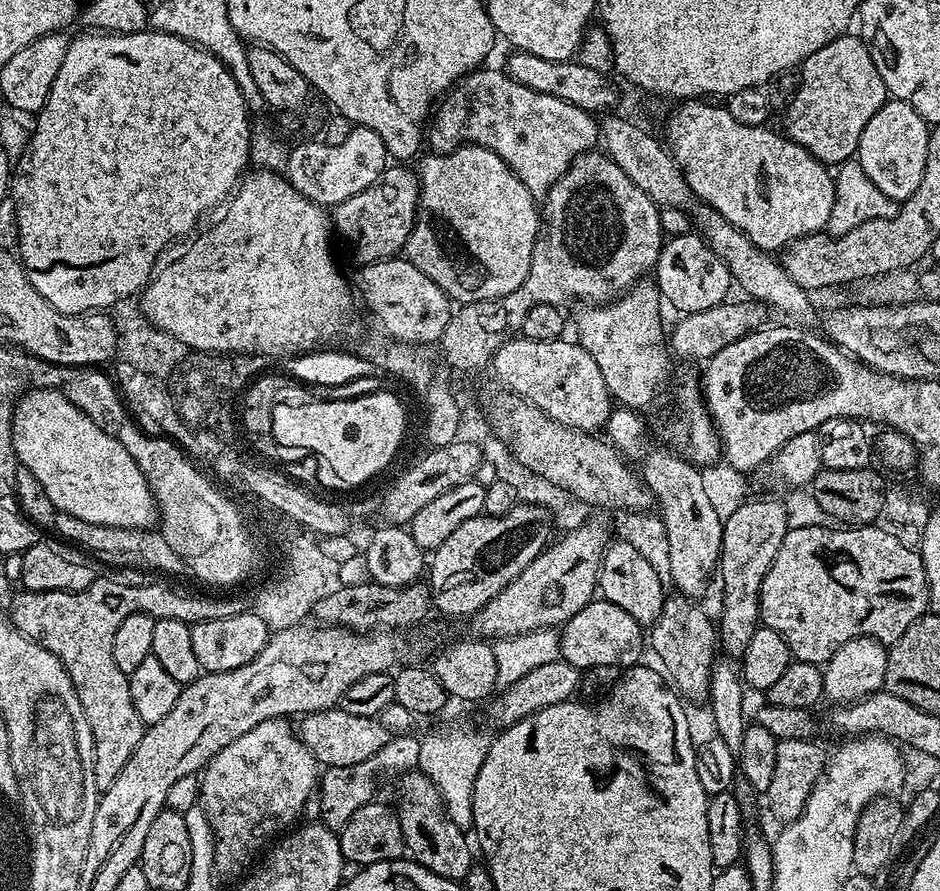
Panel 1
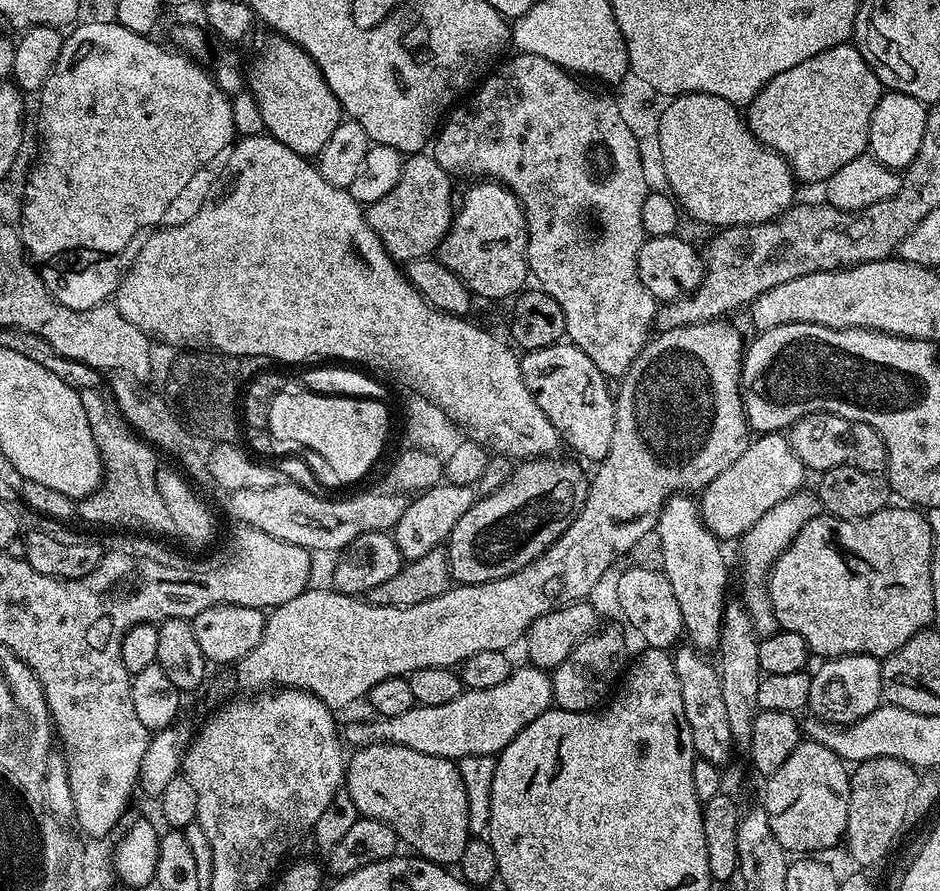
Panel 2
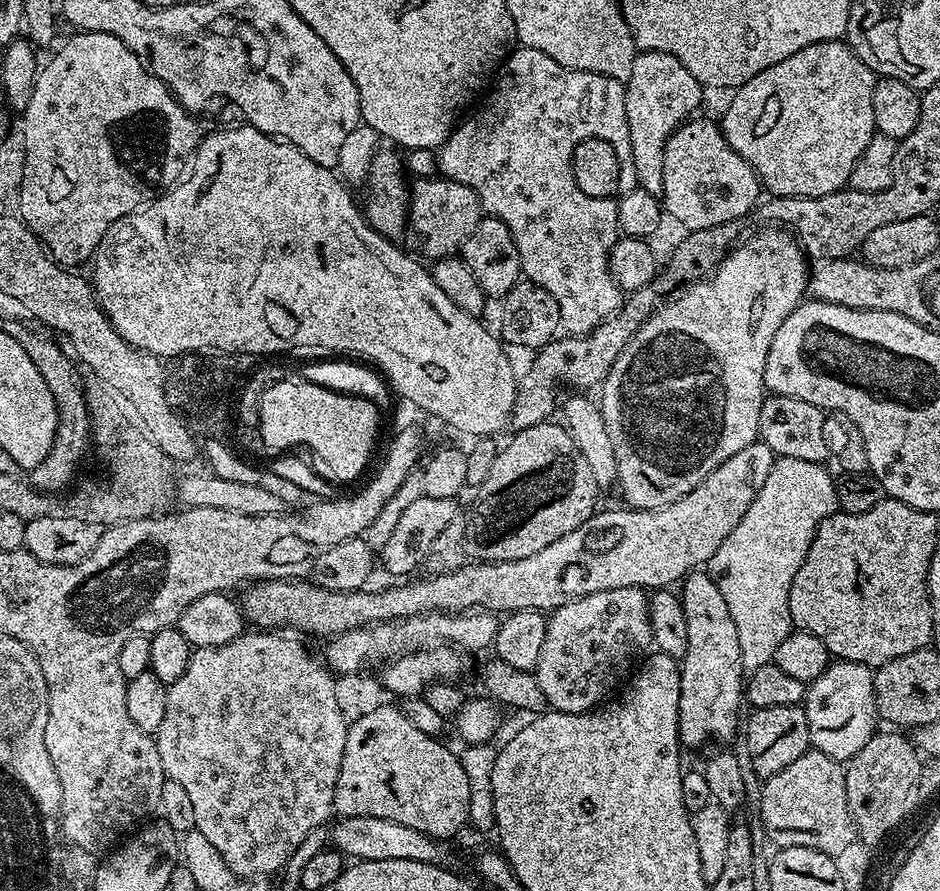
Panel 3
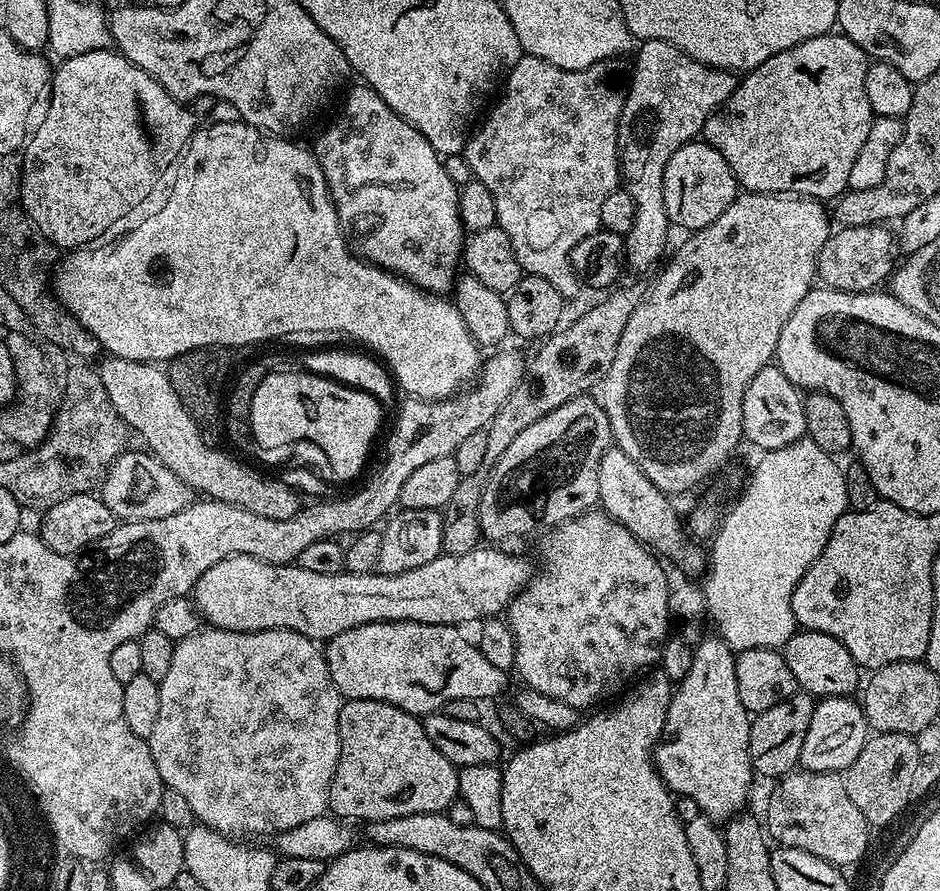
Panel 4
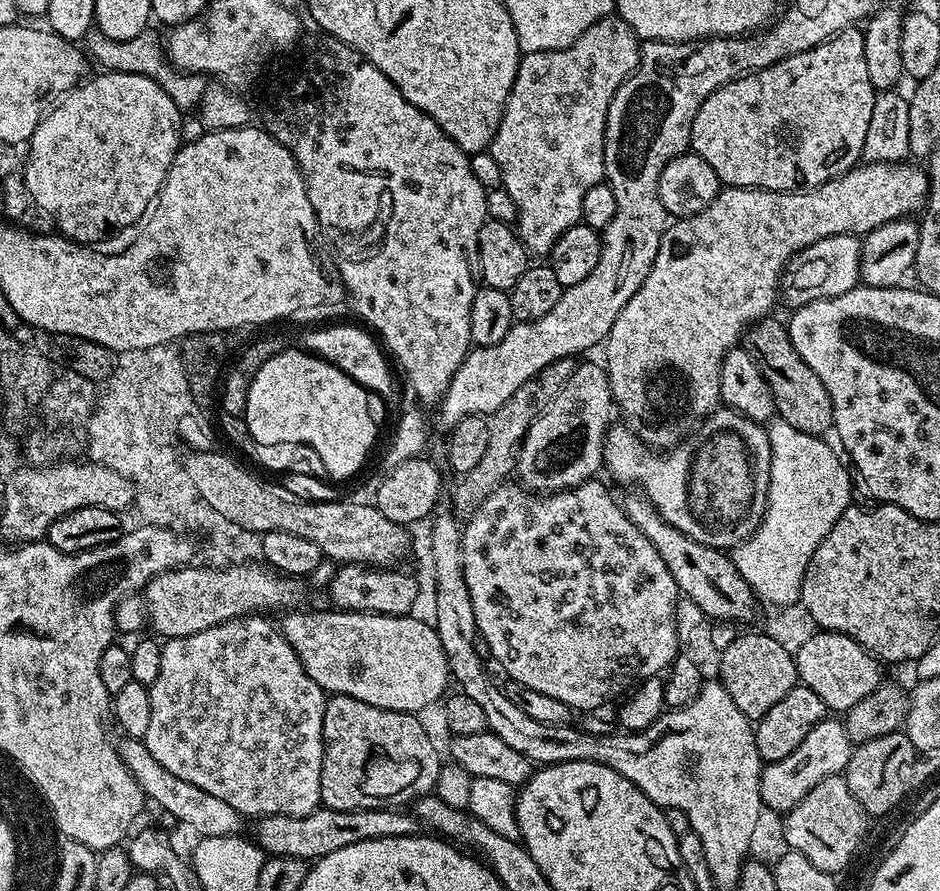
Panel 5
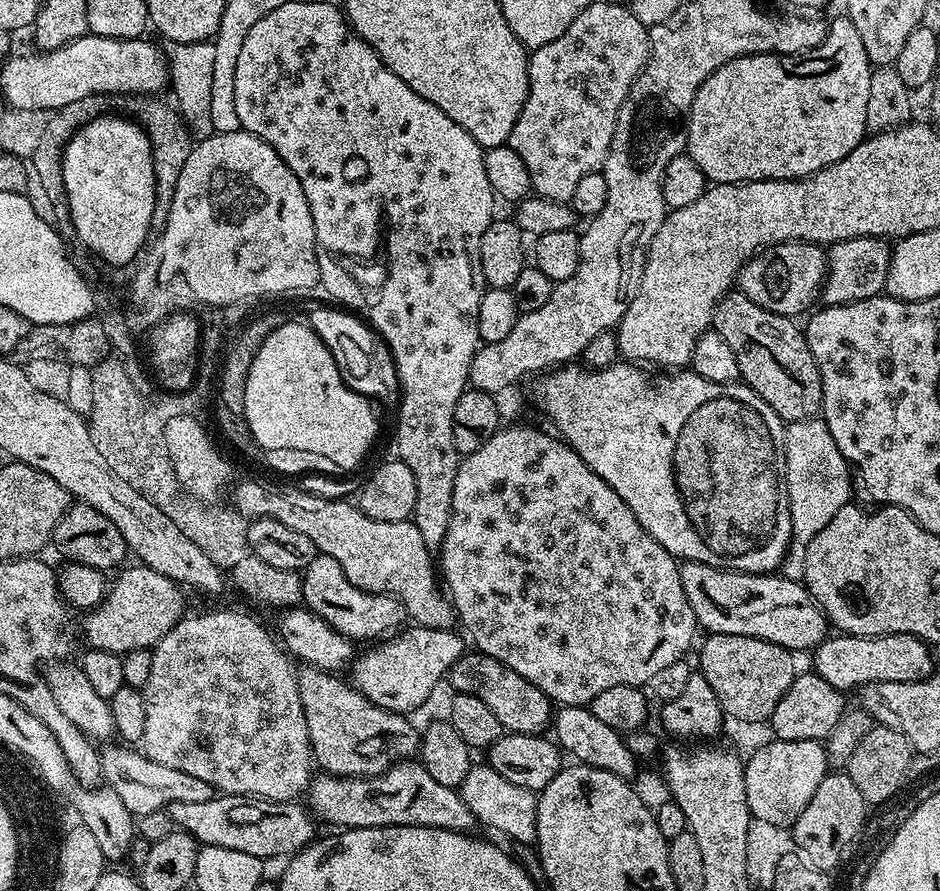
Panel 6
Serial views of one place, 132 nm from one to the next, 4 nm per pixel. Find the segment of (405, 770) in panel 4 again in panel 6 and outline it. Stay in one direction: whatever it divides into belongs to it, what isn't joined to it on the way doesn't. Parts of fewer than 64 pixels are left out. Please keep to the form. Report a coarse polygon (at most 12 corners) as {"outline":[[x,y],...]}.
{"outline":[[296,673],[312,759],[380,776],[417,755],[407,715],[347,679]]}

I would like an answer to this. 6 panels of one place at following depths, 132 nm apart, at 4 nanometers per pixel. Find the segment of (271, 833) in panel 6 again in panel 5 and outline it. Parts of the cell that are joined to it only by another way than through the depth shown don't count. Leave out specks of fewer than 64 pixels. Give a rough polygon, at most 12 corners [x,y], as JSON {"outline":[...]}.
{"outline":[[404,810],[261,816],[268,856],[315,862],[370,838],[415,836]]}

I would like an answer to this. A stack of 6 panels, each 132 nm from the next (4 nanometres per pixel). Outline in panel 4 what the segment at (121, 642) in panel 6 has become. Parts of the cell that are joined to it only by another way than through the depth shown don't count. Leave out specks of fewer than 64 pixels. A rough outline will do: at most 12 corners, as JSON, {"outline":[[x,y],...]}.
{"outline":[[477,546],[418,570],[214,562],[211,627],[317,642],[387,620],[499,617],[530,561]]}

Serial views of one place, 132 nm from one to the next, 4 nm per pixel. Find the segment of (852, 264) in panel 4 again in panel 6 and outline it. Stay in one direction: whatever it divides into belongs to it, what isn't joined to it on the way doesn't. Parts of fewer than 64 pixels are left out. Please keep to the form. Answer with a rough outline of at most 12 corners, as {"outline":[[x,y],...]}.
{"outline":[[784,240],[753,252],[738,290],[796,318],[821,295],[821,245]]}

